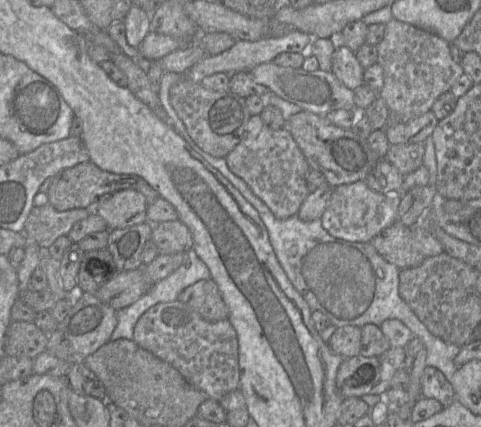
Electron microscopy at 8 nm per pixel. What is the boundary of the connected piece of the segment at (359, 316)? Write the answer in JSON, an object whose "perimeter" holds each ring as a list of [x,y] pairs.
{"perimeter":[[[164,72],[161,76],[158,98],[167,113],[170,125],[186,143],[210,166],[218,170],[234,188],[256,209],[264,223],[276,258],[293,287],[307,302],[311,311],[323,313],[330,325],[319,331],[321,339],[328,343],[335,329],[340,326],[365,324],[379,326],[386,319],[398,319],[419,338],[427,350],[426,365],[439,369],[450,382],[458,367],[454,363],[461,347],[445,342],[430,333],[412,309],[399,295],[400,269],[386,261],[369,242],[351,242],[331,236],[323,227],[321,218],[302,221],[297,215],[287,219],[276,218],[269,208],[254,195],[247,184],[228,168],[225,158],[213,157],[199,148],[189,136],[184,123],[178,117],[169,100],[172,85],[184,74]]]}

